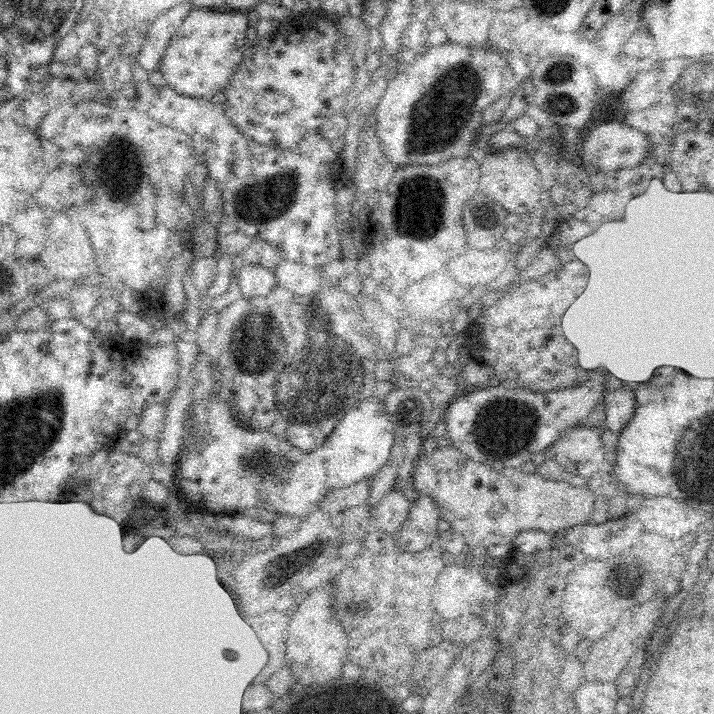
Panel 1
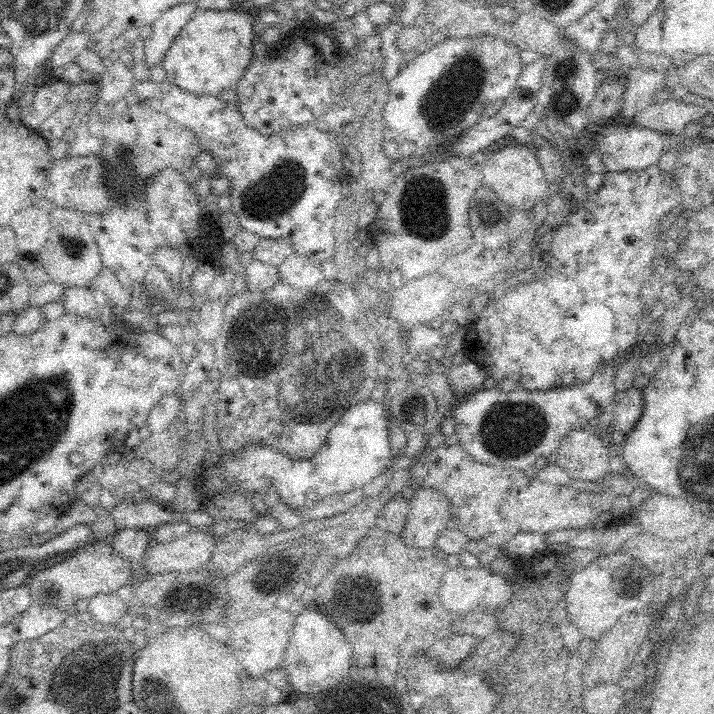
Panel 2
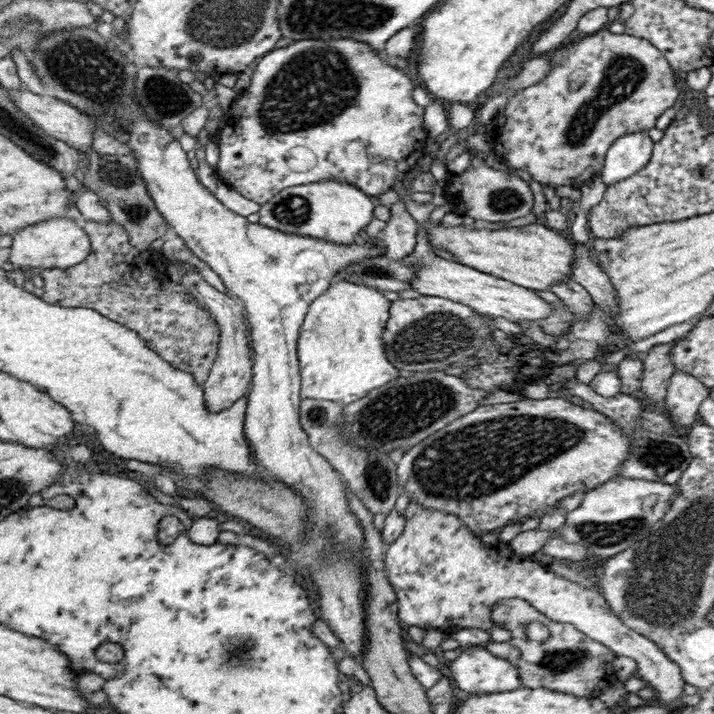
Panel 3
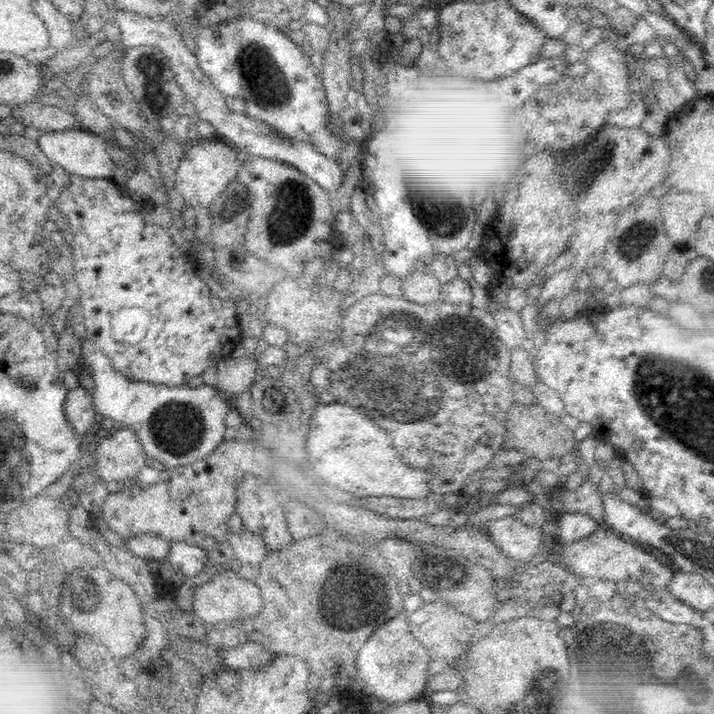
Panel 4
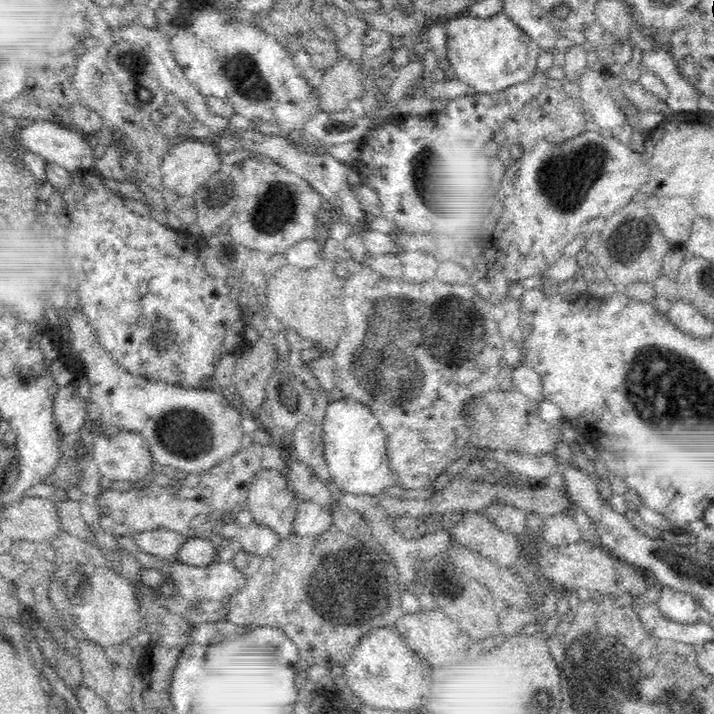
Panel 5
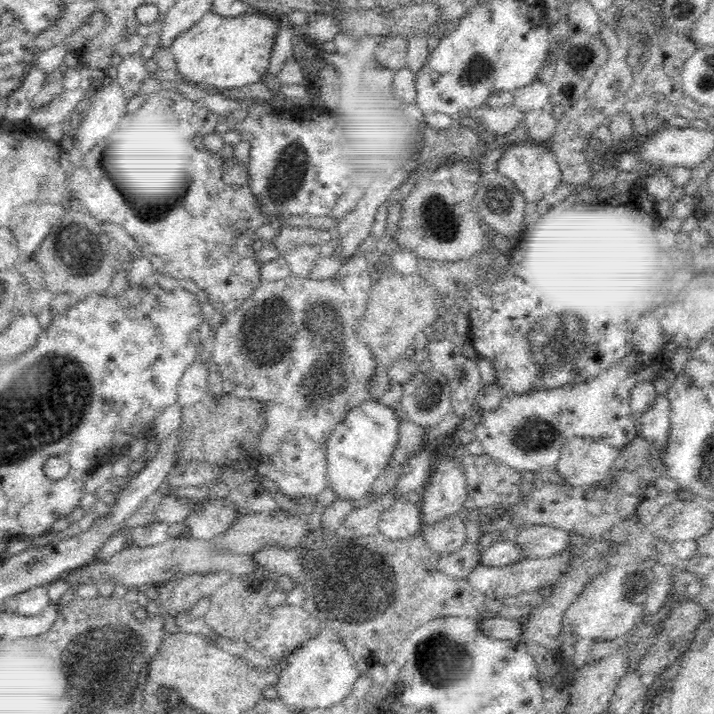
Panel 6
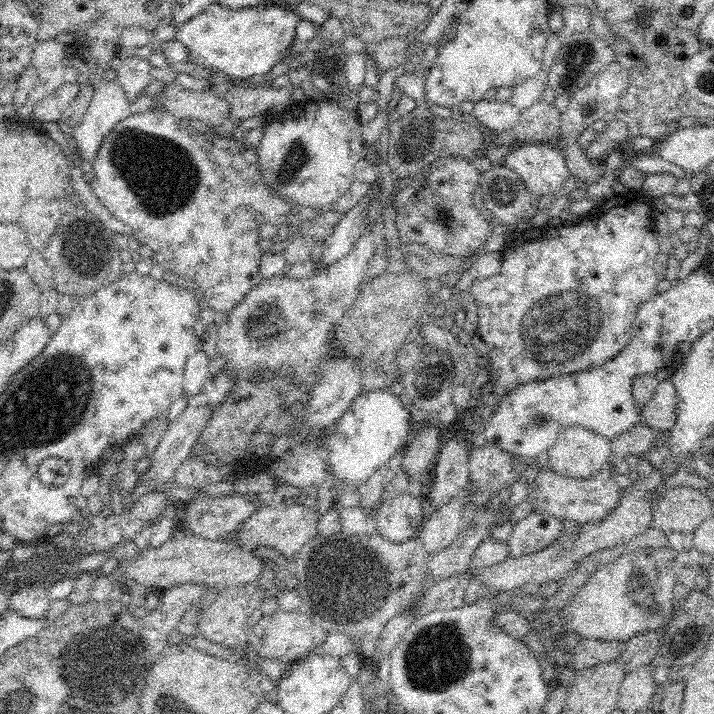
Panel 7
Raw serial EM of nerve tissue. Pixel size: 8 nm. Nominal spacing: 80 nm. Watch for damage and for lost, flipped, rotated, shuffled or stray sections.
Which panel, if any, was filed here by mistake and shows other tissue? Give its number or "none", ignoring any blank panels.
3

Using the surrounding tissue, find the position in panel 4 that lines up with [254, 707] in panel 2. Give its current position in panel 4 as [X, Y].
[454, 699]

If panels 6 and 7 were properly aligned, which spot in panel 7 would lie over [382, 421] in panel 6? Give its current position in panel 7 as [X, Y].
[382, 410]

